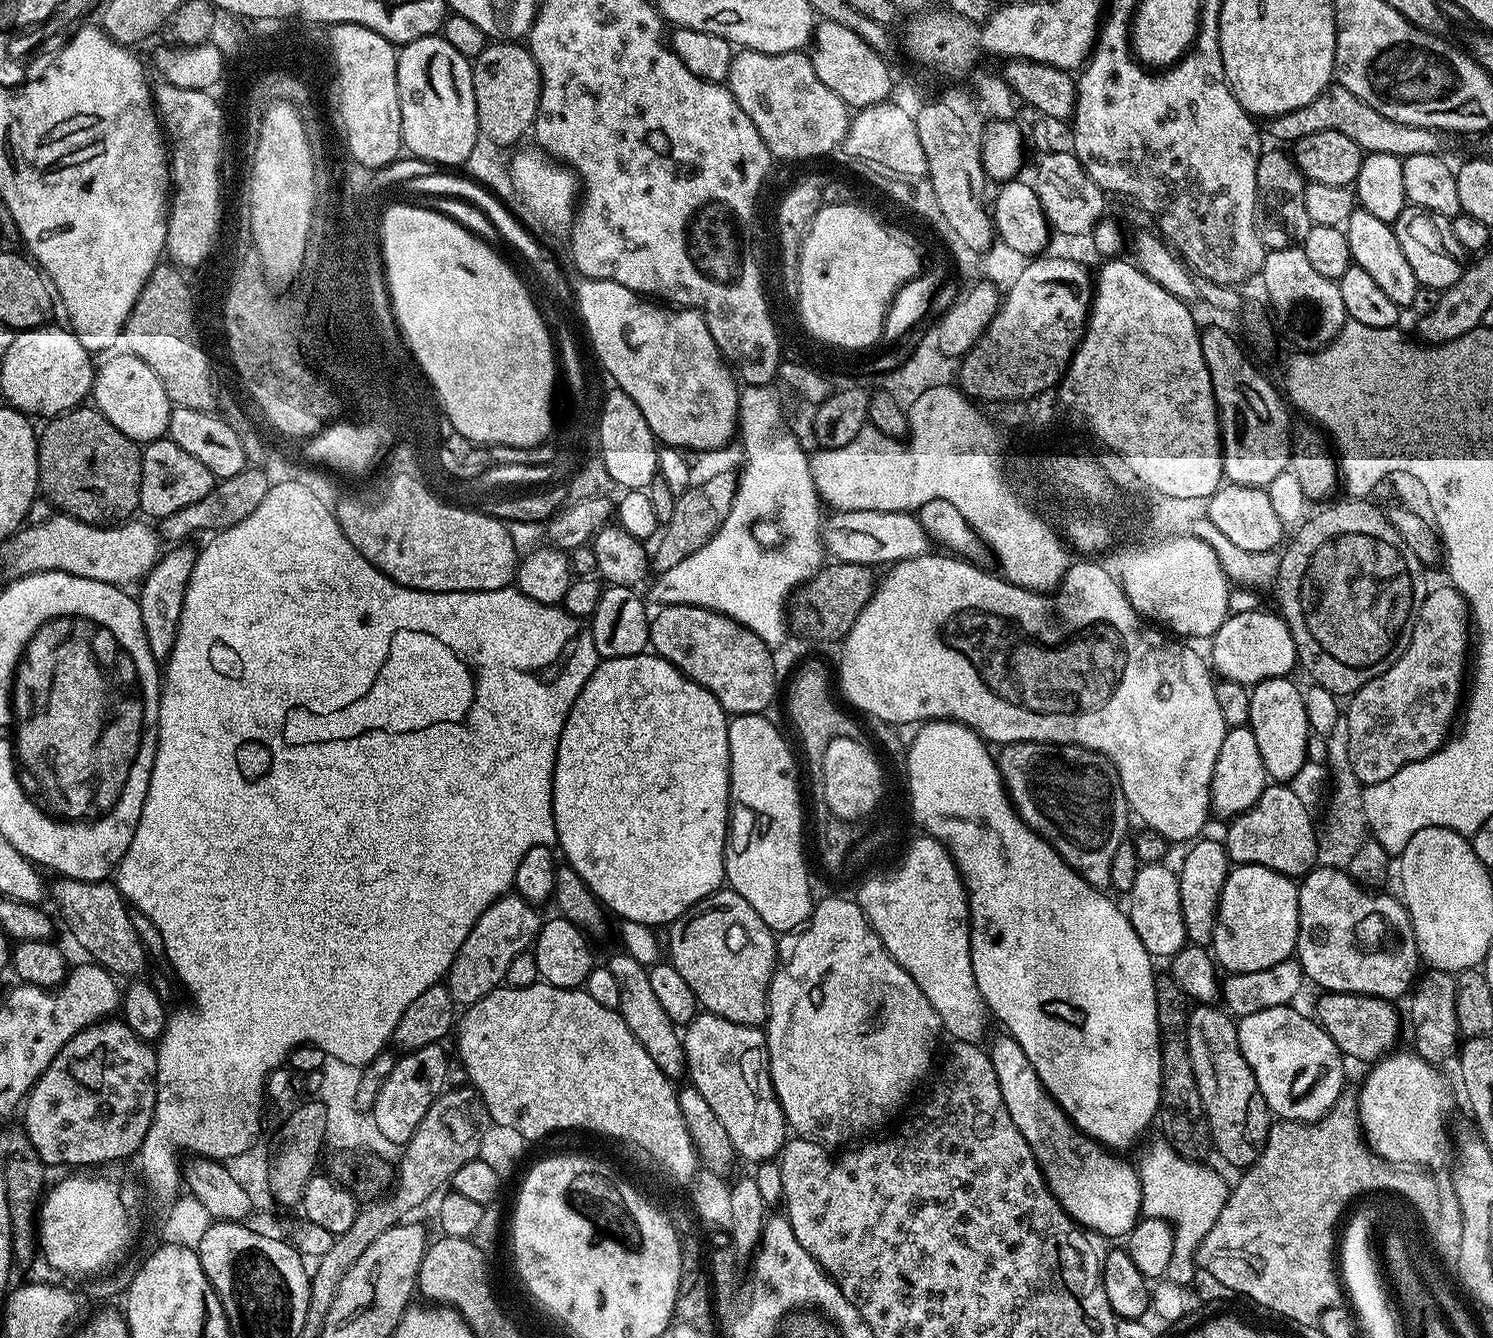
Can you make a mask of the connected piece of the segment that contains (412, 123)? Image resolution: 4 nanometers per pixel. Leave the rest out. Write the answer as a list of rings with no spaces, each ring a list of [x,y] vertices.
[[[443,35],[423,36],[399,49],[396,57],[396,81],[403,147],[408,147],[418,159],[429,160],[432,164],[464,166],[477,140],[481,139],[478,106],[472,81],[472,60],[458,54],[458,50],[454,50],[454,46],[450,46],[450,42],[446,42]]]

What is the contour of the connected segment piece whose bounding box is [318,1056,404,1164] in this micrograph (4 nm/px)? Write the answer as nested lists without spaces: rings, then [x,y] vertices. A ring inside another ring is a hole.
[[[325,1056],[323,1060],[323,1066],[319,1070],[321,1081],[318,1094],[326,1106],[325,1147],[338,1152],[366,1150],[381,1161],[397,1164],[404,1153],[404,1145],[383,1138],[372,1116],[355,1105],[362,1072],[363,1069],[350,1066],[349,1063],[333,1056]]]

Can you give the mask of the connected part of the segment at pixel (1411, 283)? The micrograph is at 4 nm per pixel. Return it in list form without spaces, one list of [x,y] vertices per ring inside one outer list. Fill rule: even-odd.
[[[1357,206],[1350,214],[1344,233],[1350,242],[1352,263],[1362,266],[1362,270],[1374,278],[1374,283],[1390,297],[1390,302],[1402,310],[1411,309],[1418,285],[1410,262],[1406,262],[1406,254],[1402,254],[1402,246],[1398,246],[1395,227],[1387,220],[1374,218],[1370,210]]]

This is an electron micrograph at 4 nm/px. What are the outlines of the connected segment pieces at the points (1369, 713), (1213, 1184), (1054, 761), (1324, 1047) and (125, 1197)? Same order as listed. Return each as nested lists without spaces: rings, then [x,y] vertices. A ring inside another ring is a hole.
[[[1433,587],[1422,602],[1422,610],[1418,610],[1418,622],[1414,622],[1414,634],[1402,658],[1390,670],[1366,682],[1346,704],[1349,760],[1362,785],[1386,782],[1402,766],[1410,766],[1410,762],[1418,762],[1443,746],[1453,731],[1469,668],[1468,603],[1456,588]]]
[[[1159,1142],[1152,1144],[1140,1156],[1138,1171],[1140,1174],[1140,1189],[1142,1190],[1141,1213],[1148,1218],[1159,1218],[1169,1222],[1174,1222],[1174,1246],[1170,1254],[1170,1266],[1166,1273],[1166,1279],[1170,1282],[1176,1280],[1187,1280],[1188,1276],[1194,1278],[1196,1273],[1196,1248],[1214,1226],[1218,1214],[1222,1214],[1222,1206],[1226,1206],[1230,1191],[1229,1181],[1224,1181],[1212,1168],[1207,1168],[1207,1163],[1199,1160],[1187,1160],[1182,1158],[1172,1149],[1171,1144]]]
[[[1025,742],[1022,744],[1005,744],[998,752],[998,767],[1003,783],[1008,789],[1008,795],[1016,809],[1020,814],[1021,820],[1028,823],[1028,827],[1035,830],[1043,840],[1047,840],[1048,844],[1055,850],[1065,862],[1080,875],[1089,886],[1101,890],[1107,889],[1112,883],[1112,863],[1114,862],[1114,854],[1118,850],[1120,844],[1125,843],[1128,832],[1128,816],[1130,817],[1130,809],[1128,807],[1128,799],[1120,785],[1120,776],[1116,772],[1116,767],[1101,752],[1095,752],[1089,748],[1083,748],[1080,744],[1034,744]]]
[[[1296,1006],[1258,1010],[1249,1016],[1239,1017],[1238,1042],[1258,1082],[1258,1090],[1262,1090],[1269,1109],[1281,1120],[1313,1124],[1332,1109],[1334,1102],[1338,1102],[1338,1098],[1346,1090],[1346,1060],[1341,1056],[1338,1046],[1334,1046],[1334,1038],[1330,1038],[1330,1034],[1326,1034],[1326,1030],[1322,1030],[1311,1015],[1303,1016]]]
[[[80,1170],[77,1176],[58,1181],[43,1193],[38,1209],[38,1248],[42,1259],[57,1273],[96,1278],[112,1270],[107,1268],[114,1267],[131,1250],[136,1240],[136,1223],[140,1220],[140,1192],[134,1181],[123,1180],[112,1171],[116,1170],[96,1170],[93,1176],[87,1176],[84,1173],[87,1171]]]

